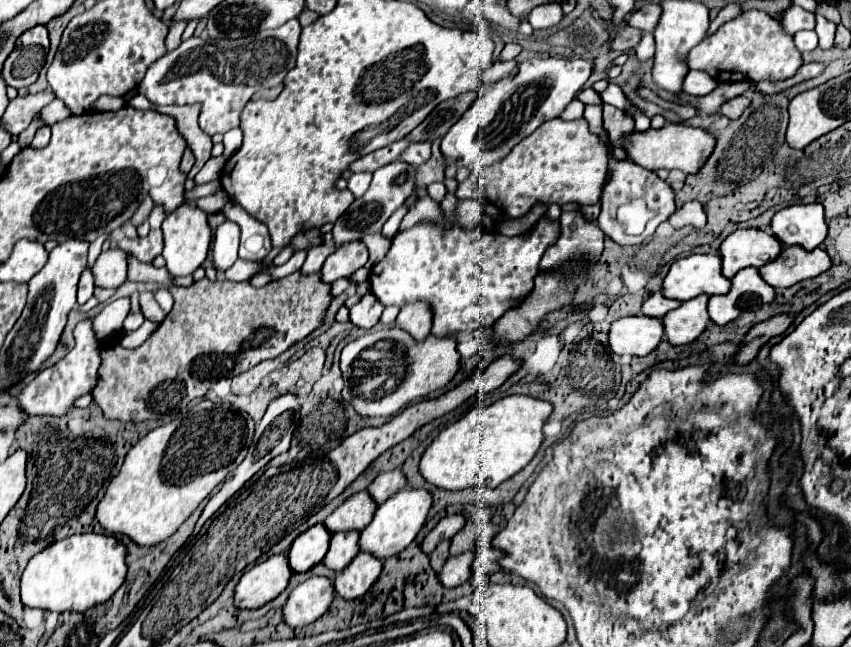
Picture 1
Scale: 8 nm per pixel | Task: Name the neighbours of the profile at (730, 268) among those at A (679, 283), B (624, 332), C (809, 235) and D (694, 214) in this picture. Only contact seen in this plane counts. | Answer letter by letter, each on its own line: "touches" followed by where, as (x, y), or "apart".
A: touches (721, 267)
B: apart
C: touches (777, 237)
D: apart

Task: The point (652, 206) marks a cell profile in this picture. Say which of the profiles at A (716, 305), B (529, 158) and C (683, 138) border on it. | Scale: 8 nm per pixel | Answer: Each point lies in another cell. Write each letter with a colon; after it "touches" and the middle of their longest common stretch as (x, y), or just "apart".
A: apart
B: touches (607, 154)
C: touches (640, 165)

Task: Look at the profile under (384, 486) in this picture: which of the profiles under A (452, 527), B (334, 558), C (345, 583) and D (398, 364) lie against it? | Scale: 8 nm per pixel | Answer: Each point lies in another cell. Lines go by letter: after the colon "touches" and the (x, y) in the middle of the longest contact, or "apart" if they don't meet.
A: apart
B: apart
C: apart
D: apart

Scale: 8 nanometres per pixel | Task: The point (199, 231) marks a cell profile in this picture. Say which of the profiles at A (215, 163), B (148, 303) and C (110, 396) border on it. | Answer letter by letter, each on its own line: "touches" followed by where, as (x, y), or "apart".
A: apart
B: apart
C: touches (169, 271)

